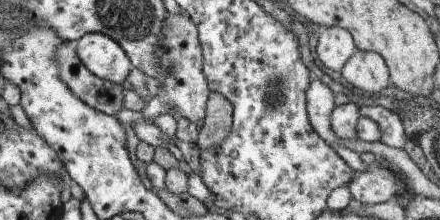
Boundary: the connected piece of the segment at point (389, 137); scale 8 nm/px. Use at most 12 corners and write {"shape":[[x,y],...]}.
{"shape":[[364,105],[360,115],[378,123],[380,142],[403,149],[406,133],[398,114]]}

